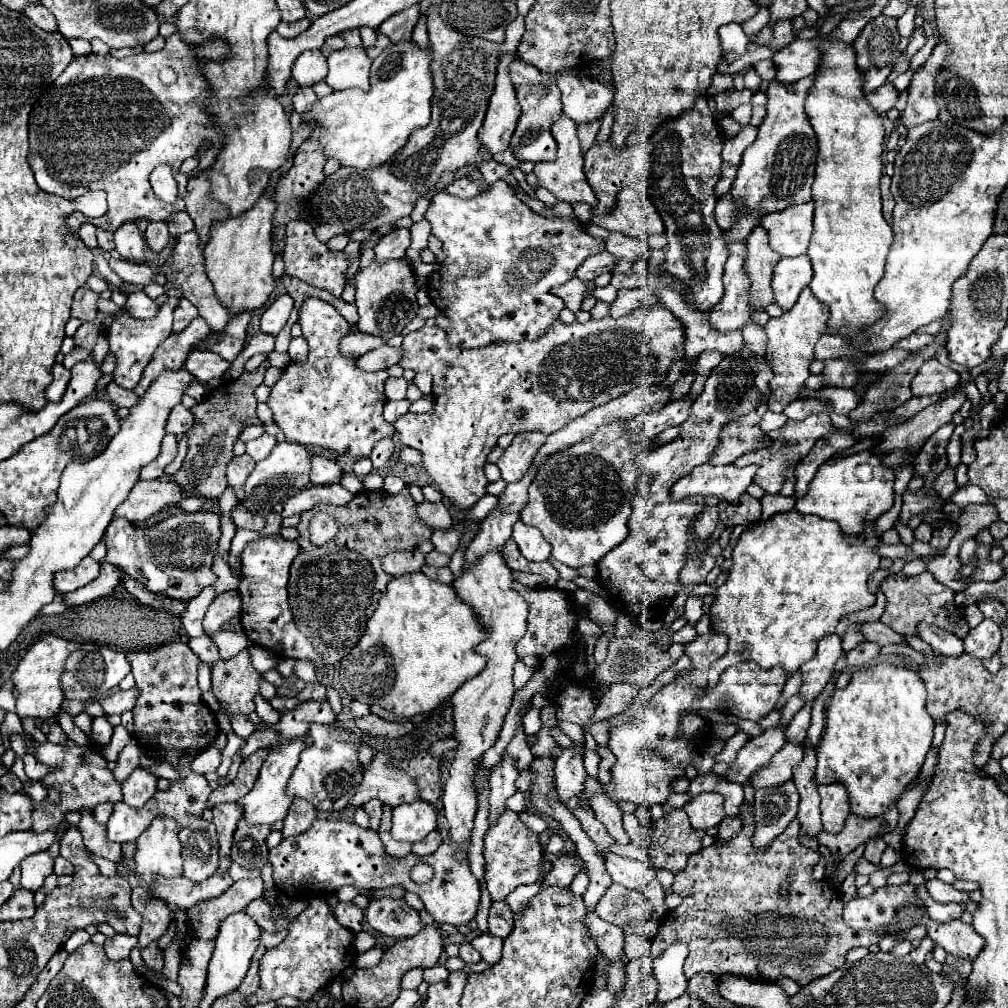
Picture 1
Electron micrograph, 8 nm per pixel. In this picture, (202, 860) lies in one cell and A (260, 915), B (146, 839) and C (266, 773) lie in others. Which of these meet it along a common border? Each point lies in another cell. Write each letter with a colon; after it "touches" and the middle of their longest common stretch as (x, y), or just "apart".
A: apart
B: touches (180, 851)
C: apart

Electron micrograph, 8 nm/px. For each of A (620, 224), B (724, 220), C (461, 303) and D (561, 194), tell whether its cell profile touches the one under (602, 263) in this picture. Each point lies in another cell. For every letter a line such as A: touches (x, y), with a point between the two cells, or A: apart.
A: apart
B: apart
C: touches (585, 259)
D: apart

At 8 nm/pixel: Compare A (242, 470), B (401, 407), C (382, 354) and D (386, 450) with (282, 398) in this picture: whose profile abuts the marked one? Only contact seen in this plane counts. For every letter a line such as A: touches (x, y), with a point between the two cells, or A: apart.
A: apart
B: touches (383, 416)
C: touches (365, 370)
D: touches (377, 442)

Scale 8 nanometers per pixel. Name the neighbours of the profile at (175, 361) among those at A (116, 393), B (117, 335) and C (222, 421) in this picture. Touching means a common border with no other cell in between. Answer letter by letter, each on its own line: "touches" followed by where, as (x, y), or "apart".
A: touches (135, 393)
B: touches (151, 359)
C: apart

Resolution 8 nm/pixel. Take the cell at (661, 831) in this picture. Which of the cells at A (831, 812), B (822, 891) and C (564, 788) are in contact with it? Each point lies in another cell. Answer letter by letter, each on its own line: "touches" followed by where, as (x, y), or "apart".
A: apart
B: touches (687, 860)
C: apart

